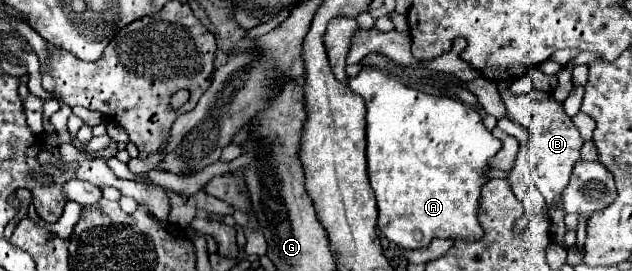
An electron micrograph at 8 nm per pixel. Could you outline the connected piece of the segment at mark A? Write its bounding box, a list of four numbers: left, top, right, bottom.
[349,68,501,250]

